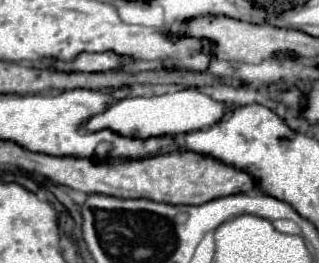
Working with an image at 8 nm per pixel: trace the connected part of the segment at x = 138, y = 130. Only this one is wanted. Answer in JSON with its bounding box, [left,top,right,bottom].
[85,89,227,139]

